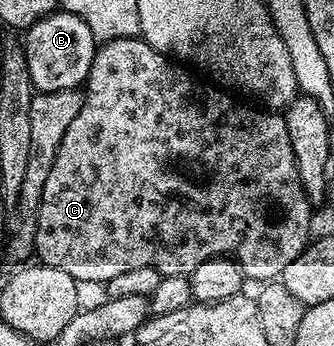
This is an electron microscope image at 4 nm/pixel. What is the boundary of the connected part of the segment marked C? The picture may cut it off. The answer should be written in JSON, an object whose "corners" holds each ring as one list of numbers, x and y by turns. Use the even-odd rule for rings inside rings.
{"corners":[[141,36,106,41,97,48,86,80,84,102,78,115,74,115,70,122,70,127,66,127,66,135,62,135,58,155,54,155,54,167,50,167,46,187,42,187,42,199,36,212,34,250,39,264,58,267,58,271,66,271,66,275,78,283,107,283,114,279,114,275,123,275,126,271,134,271,136,267,152,267,161,277,188,277,194,267,198,267,198,263,206,263,206,259,231,257,238,262,245,278,252,280,253,277,256,283,267,283,277,280,280,272,289,263,294,263,294,259,298,259,300,252,310,243,308,228,312,225,313,206,298,179,294,147,290,147,290,135,286,135,283,116,264,107,251,109,235,101,231,92,215,84,203,85,195,81,187,71,183,64,174,63,167,53,152,49,150,43,146,43]]}

